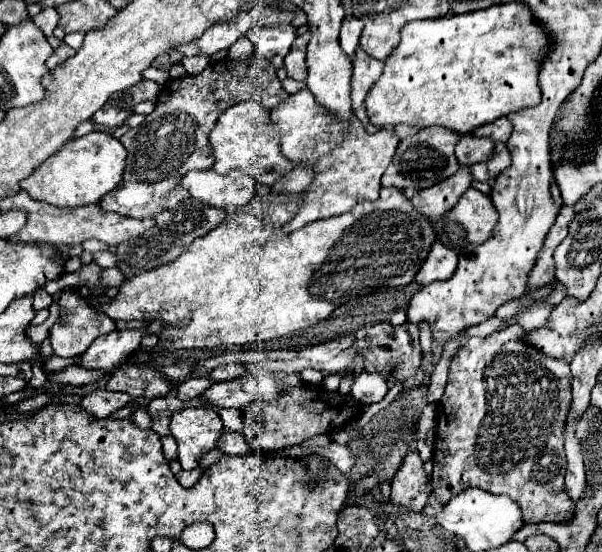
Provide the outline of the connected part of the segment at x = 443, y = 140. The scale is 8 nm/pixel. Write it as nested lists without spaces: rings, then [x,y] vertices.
[[[425,127],[417,135],[405,137],[399,143],[395,157],[381,179],[383,187],[397,187],[397,189],[419,187],[419,189],[425,189],[425,187],[431,187],[435,183],[449,179],[459,169],[457,157],[453,153],[457,141],[459,141],[459,133],[449,131],[445,127]]]

